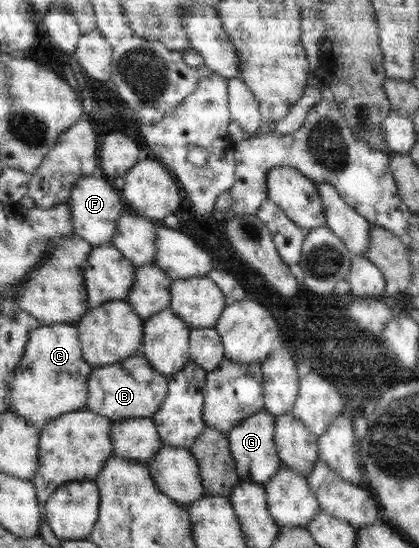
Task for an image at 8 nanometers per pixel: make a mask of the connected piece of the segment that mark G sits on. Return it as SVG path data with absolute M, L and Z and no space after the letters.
M262 408L246 417L228 433L231 455L241 481L264 485L283 466L275 447L274 429L275 417Z

